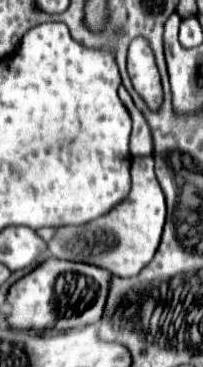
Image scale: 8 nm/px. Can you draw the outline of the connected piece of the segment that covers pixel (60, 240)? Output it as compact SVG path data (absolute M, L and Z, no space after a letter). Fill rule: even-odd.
M153 156L133 157L131 167L131 193L109 215L95 219L81 227L59 227L57 235L49 241L49 251L57 259L83 261L107 269L115 277L135 277L153 259L159 249L165 225L165 195L155 175ZM113 237L117 243L113 243Z

